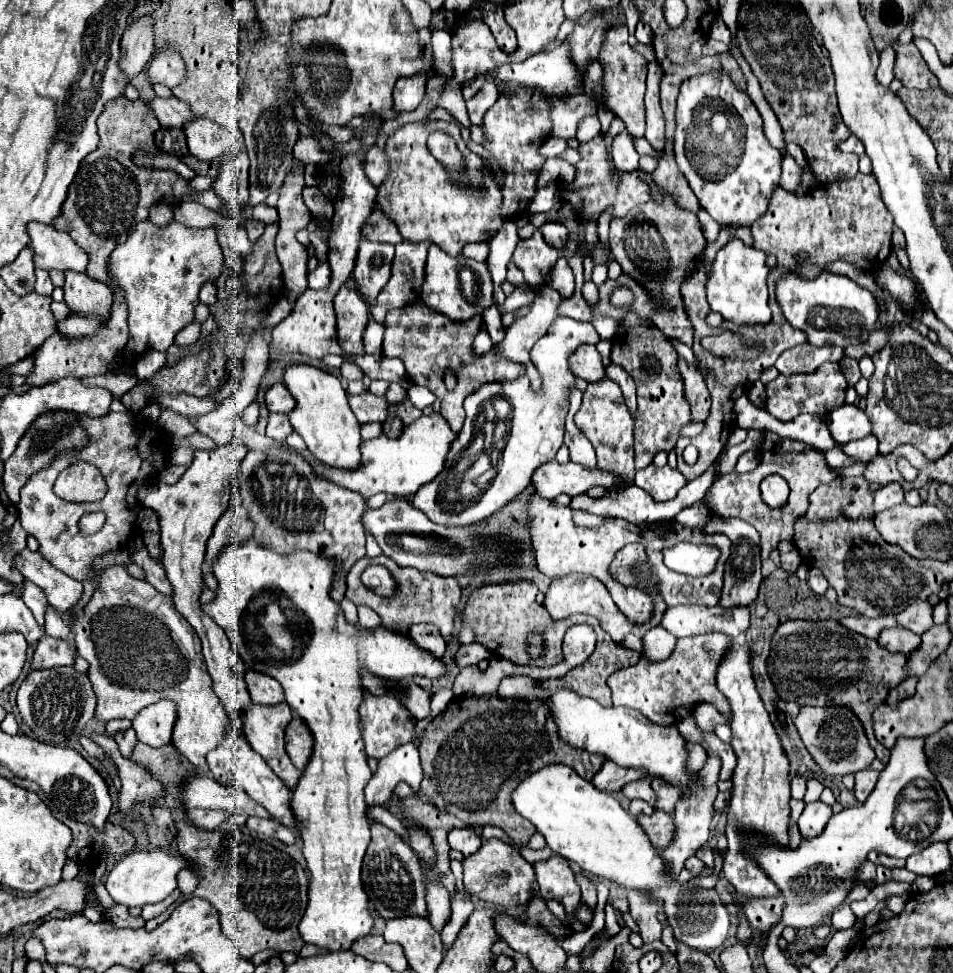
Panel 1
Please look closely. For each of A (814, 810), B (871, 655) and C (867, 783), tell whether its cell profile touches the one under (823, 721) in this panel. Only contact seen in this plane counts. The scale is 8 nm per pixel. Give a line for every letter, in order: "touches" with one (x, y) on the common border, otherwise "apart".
A: apart
B: touches (861, 725)
C: touches (862, 769)

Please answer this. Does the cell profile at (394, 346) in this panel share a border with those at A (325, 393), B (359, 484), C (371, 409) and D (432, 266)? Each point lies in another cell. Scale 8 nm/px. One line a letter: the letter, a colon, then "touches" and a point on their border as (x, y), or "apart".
A: apart
B: touches (447, 423)
C: apart
D: touches (444, 315)

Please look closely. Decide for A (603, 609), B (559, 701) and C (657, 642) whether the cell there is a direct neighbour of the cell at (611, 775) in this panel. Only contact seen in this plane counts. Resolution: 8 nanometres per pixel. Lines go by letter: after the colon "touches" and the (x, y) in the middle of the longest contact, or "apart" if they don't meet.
A: apart
B: touches (630, 766)
C: apart

